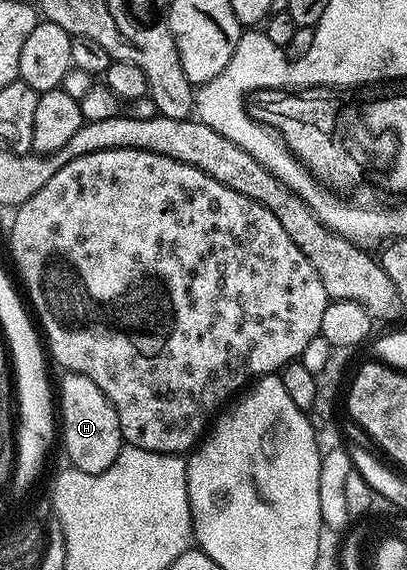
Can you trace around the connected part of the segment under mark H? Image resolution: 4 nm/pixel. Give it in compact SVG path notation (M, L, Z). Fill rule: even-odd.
M77 373L63 374L62 384L56 387L56 403L60 408L60 443L66 446L66 455L73 466L84 473L104 473L122 452L124 440L116 409L108 397L88 377Z

